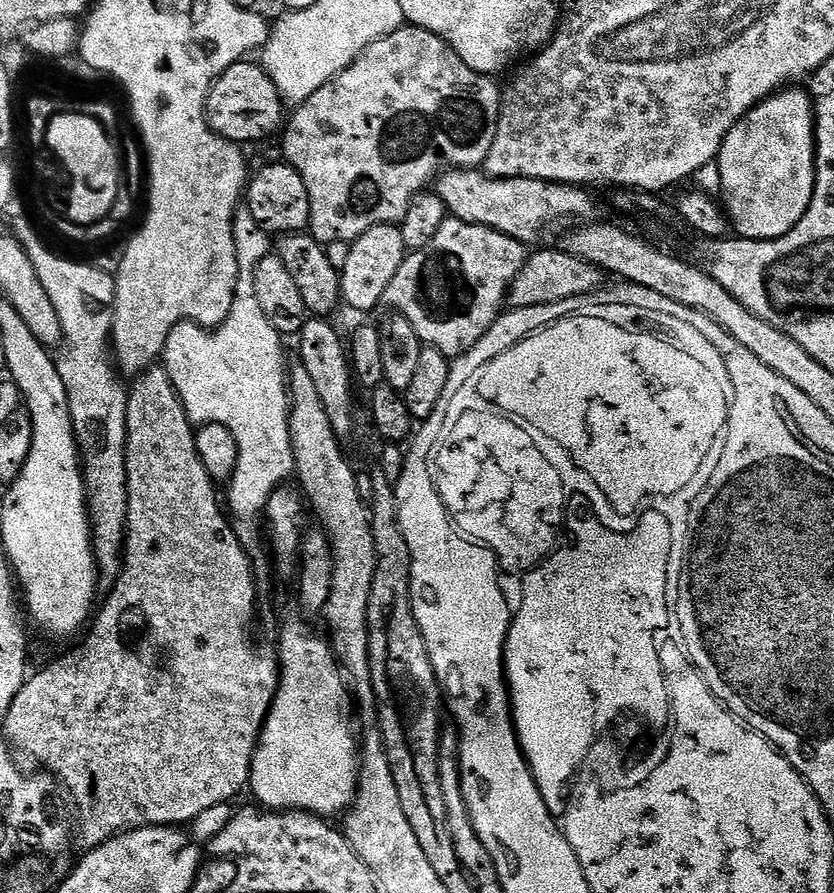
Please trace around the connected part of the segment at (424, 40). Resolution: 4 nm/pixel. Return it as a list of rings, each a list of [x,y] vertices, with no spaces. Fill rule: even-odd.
[[[405,26],[394,30],[386,38],[371,44],[349,68],[342,70],[326,86],[314,90],[306,102],[295,105],[296,112],[287,117],[282,129],[284,136],[283,159],[298,174],[302,174],[302,182],[306,182],[306,194],[310,194],[310,235],[320,244],[358,239],[366,230],[379,224],[399,225],[406,218],[406,210],[410,210],[410,202],[418,193],[425,191],[439,177],[440,173],[450,168],[479,169],[484,163],[486,154],[490,154],[490,146],[494,146],[494,134],[498,134],[498,114],[500,113],[501,89],[496,88],[497,81],[491,76],[484,76],[481,72],[470,70],[462,58],[442,38],[430,34],[425,28]]]

